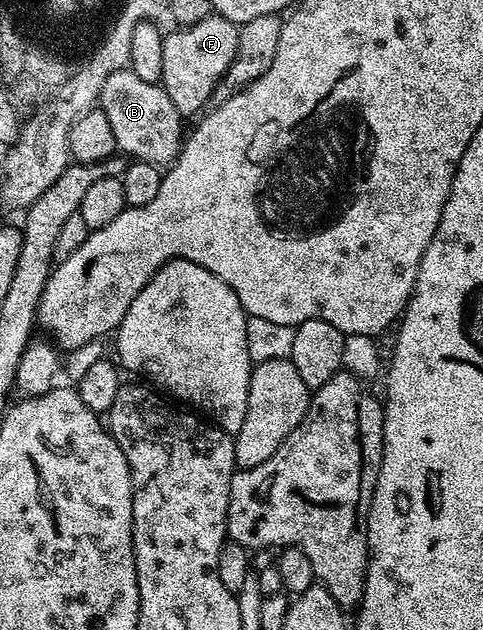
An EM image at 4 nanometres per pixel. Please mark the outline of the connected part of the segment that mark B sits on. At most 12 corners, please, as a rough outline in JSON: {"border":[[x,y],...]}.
{"border":[[116,71],[98,108],[121,155],[175,162],[186,130],[163,85]]}

